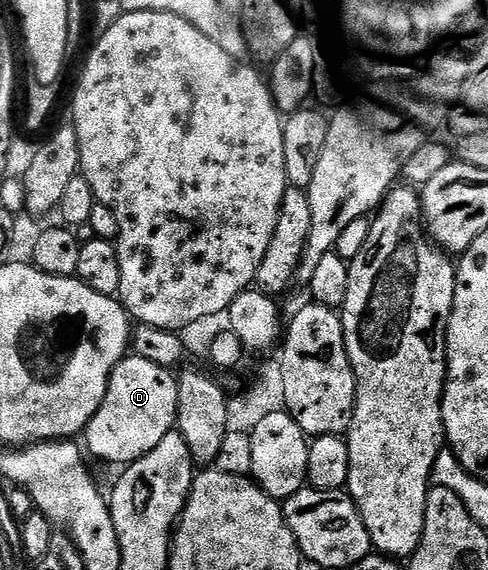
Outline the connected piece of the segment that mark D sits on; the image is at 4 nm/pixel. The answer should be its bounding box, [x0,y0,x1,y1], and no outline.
[82,355,178,467]

